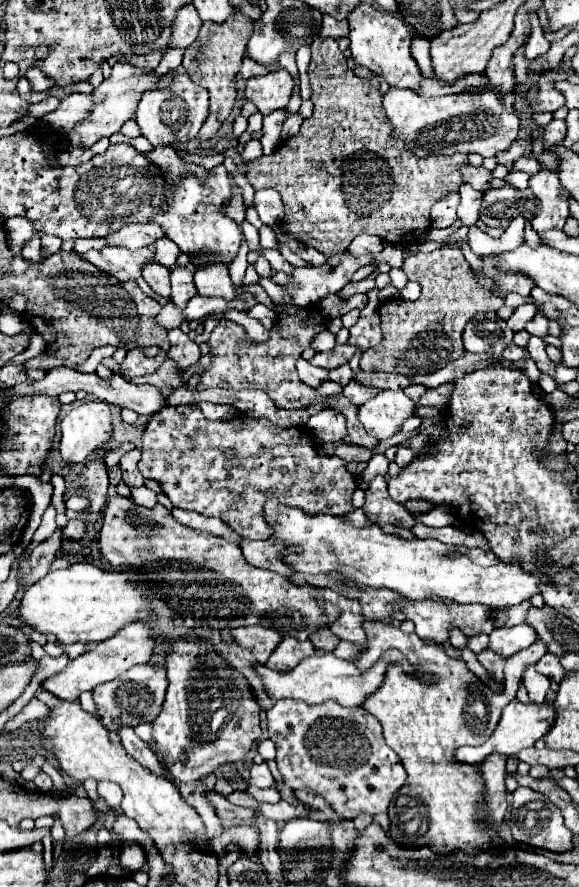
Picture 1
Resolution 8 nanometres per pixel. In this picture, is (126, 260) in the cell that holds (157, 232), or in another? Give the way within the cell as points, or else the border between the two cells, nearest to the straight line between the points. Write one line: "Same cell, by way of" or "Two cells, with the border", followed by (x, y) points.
Two cells, with the border (112, 245), (126, 247), (130, 250), (137, 250), (154, 244)

